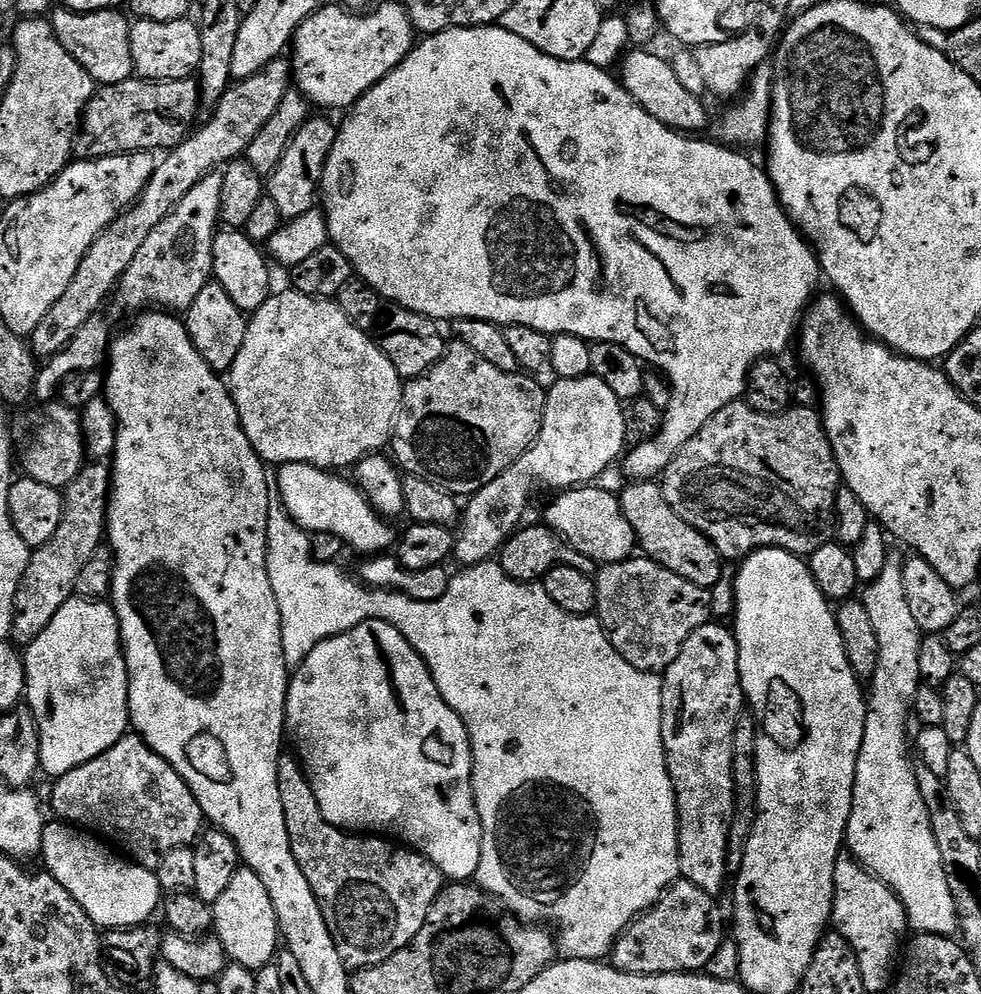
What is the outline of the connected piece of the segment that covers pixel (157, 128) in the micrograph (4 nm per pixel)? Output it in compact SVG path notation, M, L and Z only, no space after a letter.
M133 78L117 84L97 87L92 101L86 106L80 117L80 126L76 133L74 156L77 160L97 160L107 156L125 156L131 152L159 153L159 148L171 150L197 127L196 115L201 115L200 85L195 79L187 80L142 80Z

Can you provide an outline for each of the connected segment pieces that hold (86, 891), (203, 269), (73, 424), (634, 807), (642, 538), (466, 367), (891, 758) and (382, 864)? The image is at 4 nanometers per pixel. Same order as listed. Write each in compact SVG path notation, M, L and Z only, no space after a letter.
M61 820L45 823L41 846L43 867L75 898L99 929L141 927L159 911L164 891L157 873L107 852L107 845L85 829Z
M217 170L202 178L202 182L174 206L172 213L150 230L150 238L138 246L134 262L130 262L126 274L120 279L115 300L122 311L136 314L155 306L184 314L194 298L198 298L202 286L210 283L213 279L212 247L221 223L223 177L223 171Z
M44 402L37 412L28 412L14 428L24 435L28 445L24 448L24 476L42 482L42 486L65 489L83 470L86 463L82 422L77 409L67 408L62 402Z
M279 498L273 499L270 506L270 514L268 515L268 573L270 574L270 586L274 586L274 598L278 598L278 610L282 618L282 654L285 662L288 663L289 669L295 670L299 668L301 662L310 654L310 650L314 650L314 646L318 646L322 642L326 642L330 638L334 638L343 632L354 630L354 626L358 626L367 620L381 620L382 622L390 622L390 626L397 628L400 633L410 642L410 646L414 646L414 650L424 659L426 666L430 670L430 674L434 678L434 682L438 686L438 690L442 694L445 702L455 710L462 718L462 722L466 726L468 736L472 740L472 793L476 799L476 809L480 815L480 821L484 827L484 841L482 842L482 858L480 865L474 877L475 883L483 888L485 892L495 896L501 901L509 912L513 913L520 920L525 922L548 922L544 920L553 920L560 927L558 931L558 952L561 957L570 960L595 960L603 961L605 957L611 953L612 947L616 944L616 939L620 937L628 929L629 924L641 916L643 912L648 911L657 904L676 883L680 876L680 851L678 850L678 810L676 809L676 795L674 794L674 786L672 779L668 773L668 763L666 762L666 754L664 753L664 739L662 738L662 690L664 689L663 679L655 672L643 672L634 666L630 666L630 662L626 662L626 658L622 658L622 654L618 654L618 650L608 640L608 634L604 630L604 625L600 623L595 615L590 616L571 616L566 610L562 610L562 606L558 606L554 602L554 598L550 598L550 594L546 594L543 583L525 582L523 580L512 580L502 570L502 566L495 559L486 560L482 564L469 564L460 573L453 575L449 584L449 589L442 598L437 601L416 601L412 597L408 597L401 592L391 591L386 588L369 587L361 582L355 575L352 576L348 572L340 569L341 565L336 562L325 562L317 560L312 555L312 537L305 532L303 528L294 523L290 518L290 514L284 508L283 502Z
M628 482L624 492L619 493L619 497L630 526L634 526L639 551L647 559L654 561L655 564L666 566L666 570L686 578L686 582L694 582L694 586L715 589L714 586L719 582L720 575L726 567L725 561L713 544L694 526L686 523L672 509L670 502L666 502L664 489L659 483Z
M449 343L444 349L444 357L425 376L417 376L404 384L400 419L396 421L396 431L390 441L395 463L405 473L434 482L457 498L471 497L473 492L482 490L482 486L494 482L494 478L518 462L528 447L535 444L542 430L546 395L545 385L536 380L539 379L528 374L498 370L498 366L474 354L470 346Z
M896 552L889 553L887 564L880 573L880 576L869 583L862 592L861 600L869 611L870 622L874 625L875 634L878 636L879 660L878 666L875 668L875 674L872 676L868 686L868 695L866 698L867 718L866 726L863 730L862 750L858 754L858 770L855 771L854 778L854 798L852 799L852 809L850 810L850 822L848 823L848 834L846 837L846 848L854 857L855 861L872 873L877 879L888 885L896 893L898 899L904 904L907 912L908 923L917 933L929 932L935 936L952 936L957 931L958 921L956 919L956 907L954 906L954 898L950 894L950 886L946 886L946 870L942 870L942 854L938 854L938 842L934 842L934 830L930 830L930 814L926 810L926 802L922 802L922 794L918 794L918 782L916 781L916 769L913 761L908 761L908 752L910 756L910 736L908 734L908 716L909 720L912 714L912 707L915 703L917 690L921 687L920 669L918 665L918 646L922 639L921 630L911 613L911 609L906 600L903 584L903 556Z
M281 755L278 762L278 794L282 798L292 853L298 866L302 866L302 874L306 874L306 882L310 882L310 890L314 890L314 898L318 898L326 926L330 926L334 946L344 965L350 970L369 968L398 954L398 950L405 948L418 930L422 930L438 894L446 887L445 876L415 848L388 838L347 833L326 822L318 810L308 777L295 755Z

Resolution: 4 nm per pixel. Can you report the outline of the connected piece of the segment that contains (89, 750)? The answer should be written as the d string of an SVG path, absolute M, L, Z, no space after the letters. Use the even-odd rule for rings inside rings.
M73 598L54 614L50 626L23 649L26 670L27 707L31 708L40 731L40 767L43 775L55 778L98 758L126 735L128 715L128 667L120 639L120 620L116 609L104 600Z

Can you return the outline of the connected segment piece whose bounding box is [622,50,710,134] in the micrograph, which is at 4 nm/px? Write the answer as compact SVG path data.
M632 50L623 57L624 76L622 83L626 91L634 97L647 112L668 128L675 128L681 134L700 134L709 127L710 116L704 109L704 100L690 94L690 90L674 78L674 70L667 59L655 56L650 50Z

